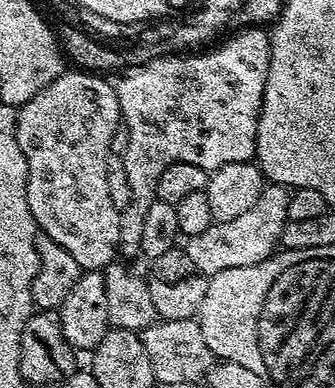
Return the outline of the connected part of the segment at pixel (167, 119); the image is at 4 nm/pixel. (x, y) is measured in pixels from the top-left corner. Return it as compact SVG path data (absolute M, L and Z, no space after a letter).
M249 27L243 31L237 32L235 35L229 36L225 45L217 44L213 53L209 51L200 51L195 55L165 55L159 59L153 59L147 65L141 65L133 68L131 71L125 72L120 82L115 82L114 88L118 95L118 103L120 104L120 112L122 114L123 128L128 131L128 149L124 153L124 166L126 167L126 179L130 183L130 203L123 209L120 214L120 244L118 246L121 254L126 256L137 256L140 253L140 240L142 239L142 223L146 211L150 207L150 203L156 200L156 184L158 183L158 175L162 175L162 171L170 163L194 163L198 167L206 170L217 169L226 163L242 163L243 161L251 161L256 155L256 132L258 131L258 119L260 118L260 108L262 107L262 99L264 98L264 88L266 87L266 79L268 78L268 68L270 67L270 51L272 50L272 42L269 34L260 27Z

